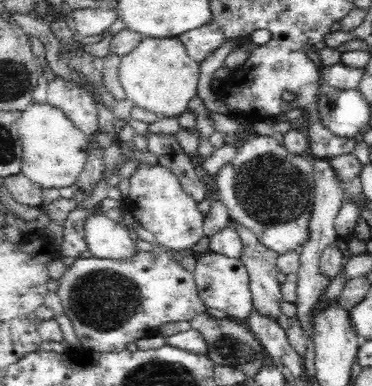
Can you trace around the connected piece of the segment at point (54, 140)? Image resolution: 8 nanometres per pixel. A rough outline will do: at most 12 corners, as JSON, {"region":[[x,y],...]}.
{"region":[[32,103],[17,123],[20,172],[74,187],[87,136],[63,110]]}

